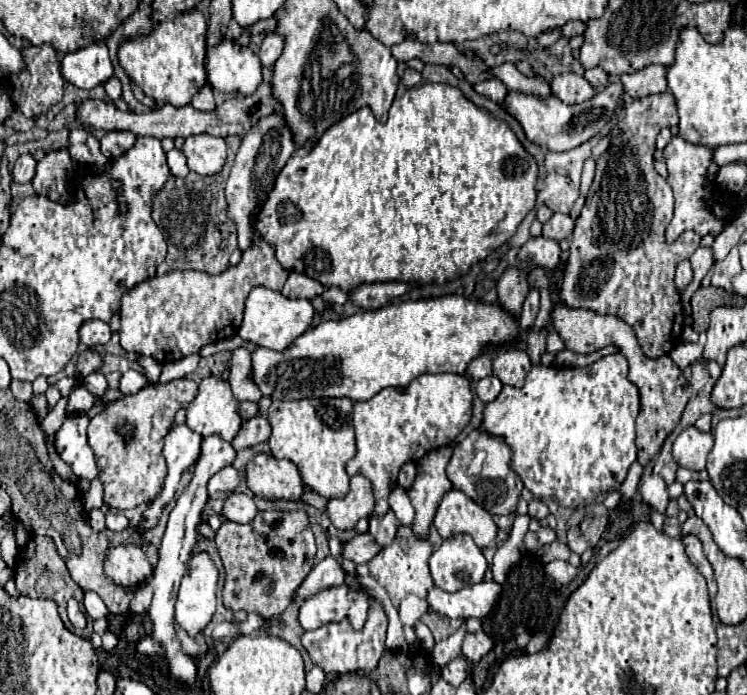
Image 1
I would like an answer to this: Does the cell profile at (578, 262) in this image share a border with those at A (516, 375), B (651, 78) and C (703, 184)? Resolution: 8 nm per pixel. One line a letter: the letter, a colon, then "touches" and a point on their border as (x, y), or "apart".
A: apart
B: touches (648, 95)
C: touches (672, 217)

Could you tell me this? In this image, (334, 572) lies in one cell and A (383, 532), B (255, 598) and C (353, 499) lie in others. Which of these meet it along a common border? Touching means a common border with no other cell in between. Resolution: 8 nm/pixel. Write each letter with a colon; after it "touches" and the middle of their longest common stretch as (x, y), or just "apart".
A: apart
B: touches (303, 580)
C: apart

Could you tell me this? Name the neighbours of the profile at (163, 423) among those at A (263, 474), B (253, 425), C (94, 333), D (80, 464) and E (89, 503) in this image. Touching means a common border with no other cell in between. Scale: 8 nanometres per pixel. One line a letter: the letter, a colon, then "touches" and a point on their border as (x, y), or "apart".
A: apart
B: apart
C: apart
D: touches (91, 448)
E: touches (102, 487)

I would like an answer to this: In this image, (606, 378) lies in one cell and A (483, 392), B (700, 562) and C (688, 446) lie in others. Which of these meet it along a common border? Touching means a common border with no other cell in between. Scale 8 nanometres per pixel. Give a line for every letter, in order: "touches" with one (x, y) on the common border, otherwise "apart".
A: touches (496, 397)
B: apart
C: apart

